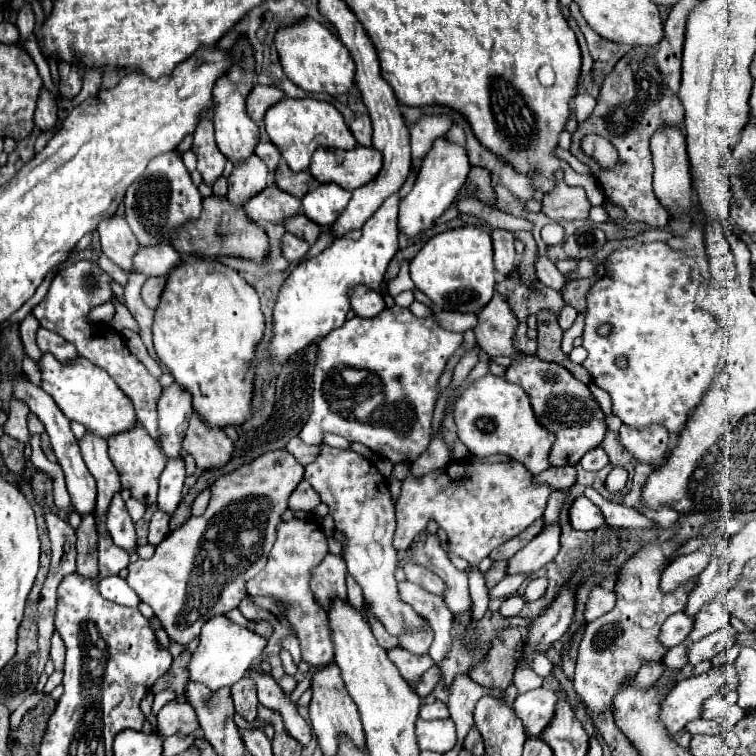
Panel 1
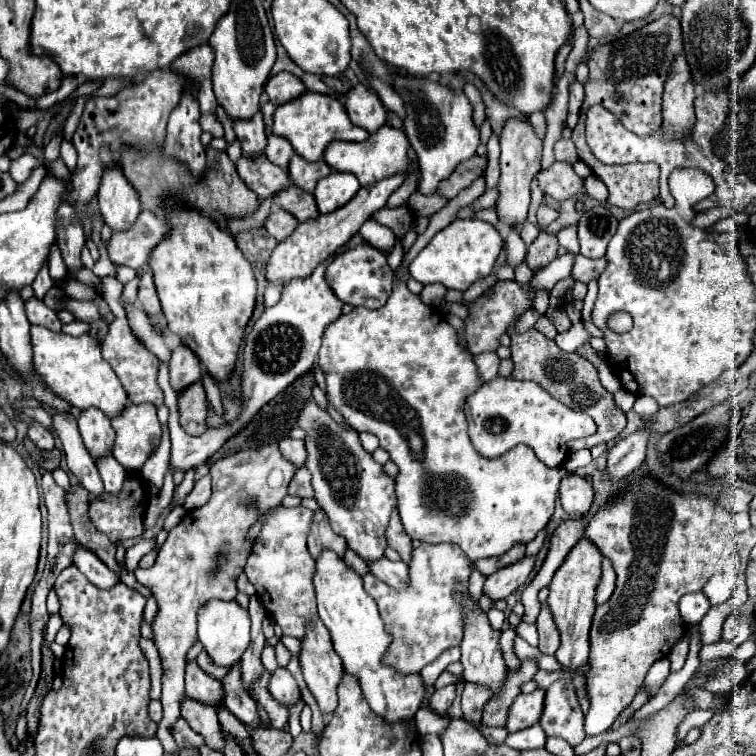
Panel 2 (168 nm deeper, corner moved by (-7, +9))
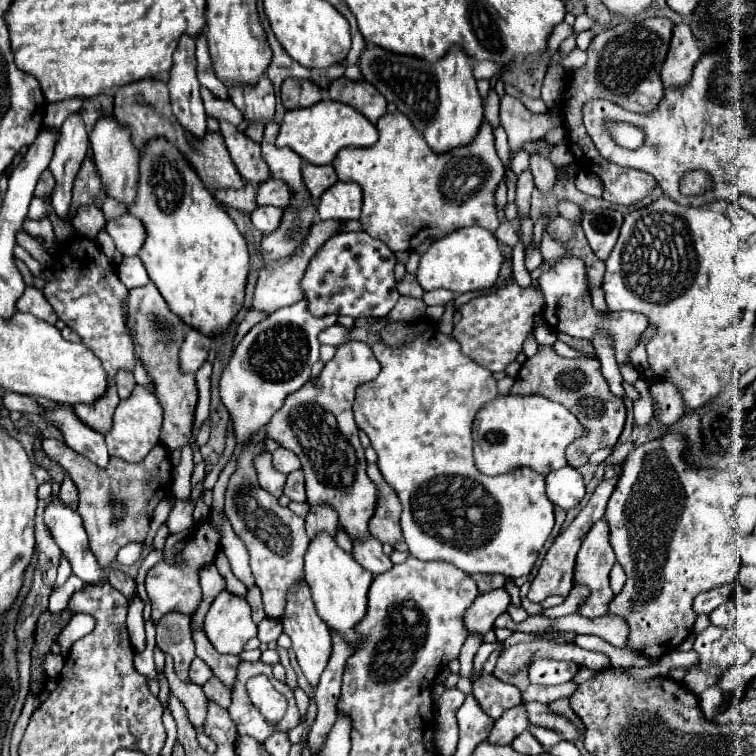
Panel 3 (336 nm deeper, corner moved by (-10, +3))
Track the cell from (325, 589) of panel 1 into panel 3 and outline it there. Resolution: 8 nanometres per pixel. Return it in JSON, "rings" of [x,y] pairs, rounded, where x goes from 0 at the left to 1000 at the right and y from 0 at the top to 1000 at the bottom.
{"rings":[[[409,667],[409,680],[403,683],[403,698],[406,706],[414,712],[414,706],[419,704],[435,704],[438,709],[443,709],[446,704],[446,677],[443,672],[438,672],[435,667]]]}

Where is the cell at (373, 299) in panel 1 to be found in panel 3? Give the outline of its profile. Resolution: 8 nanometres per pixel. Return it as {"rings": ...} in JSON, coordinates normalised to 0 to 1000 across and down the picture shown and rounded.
{"rings":[[[448,307],[440,310],[411,341],[403,365],[398,368],[401,397],[414,418],[456,415],[456,418],[512,418],[525,402],[522,381],[522,339],[504,317],[483,307]]]}

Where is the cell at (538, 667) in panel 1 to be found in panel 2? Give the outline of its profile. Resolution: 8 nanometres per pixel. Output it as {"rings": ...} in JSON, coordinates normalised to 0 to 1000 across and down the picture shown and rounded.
{"rings":[[[689,823],[680,831],[683,837],[693,844],[702,854],[710,856],[713,849],[713,841],[709,827],[701,827]]]}

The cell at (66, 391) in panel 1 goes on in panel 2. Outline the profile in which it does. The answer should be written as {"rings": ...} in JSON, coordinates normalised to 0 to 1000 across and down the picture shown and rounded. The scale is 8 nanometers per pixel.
{"rings":[[[42,431],[42,460],[48,492],[58,500],[66,516],[77,519],[106,542],[130,540],[143,553],[153,553],[161,548],[169,534],[169,521],[161,513],[156,497],[148,492],[148,484],[135,474],[127,447],[122,447],[119,442],[98,447],[82,439],[63,439],[61,434]]]}

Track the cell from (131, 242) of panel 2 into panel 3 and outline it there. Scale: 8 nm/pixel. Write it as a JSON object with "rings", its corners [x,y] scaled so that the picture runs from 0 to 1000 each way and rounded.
{"rings":[[[163,283],[152,291],[144,291],[139,296],[139,304],[163,339],[179,339],[184,333],[184,325],[189,325],[189,294],[184,294],[173,283]]]}

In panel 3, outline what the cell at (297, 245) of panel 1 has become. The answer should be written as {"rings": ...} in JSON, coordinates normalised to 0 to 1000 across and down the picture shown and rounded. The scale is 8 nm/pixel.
{"rings":[[[340,272],[332,280],[332,294],[340,304],[358,307],[358,304],[364,304],[364,299],[369,299],[372,283],[374,283],[372,275],[364,275],[364,272]]]}

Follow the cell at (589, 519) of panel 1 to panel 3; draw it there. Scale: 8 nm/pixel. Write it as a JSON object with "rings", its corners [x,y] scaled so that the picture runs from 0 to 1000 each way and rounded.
{"rings":[[[745,616],[745,622],[731,622],[721,630],[721,648],[724,648],[724,659],[734,669],[753,675],[771,661],[774,638],[761,619]]]}

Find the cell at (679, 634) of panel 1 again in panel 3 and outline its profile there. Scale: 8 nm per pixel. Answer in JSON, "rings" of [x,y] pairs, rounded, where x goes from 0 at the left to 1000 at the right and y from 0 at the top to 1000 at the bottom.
{"rings":[[[970,772],[962,775],[951,775],[951,778],[940,778],[935,783],[927,783],[919,796],[917,796],[917,807],[922,812],[940,812],[951,799],[956,799],[959,794],[964,794],[970,780]]]}

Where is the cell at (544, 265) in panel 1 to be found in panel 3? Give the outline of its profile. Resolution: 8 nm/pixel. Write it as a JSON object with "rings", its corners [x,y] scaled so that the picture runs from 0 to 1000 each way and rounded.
{"rings":[[[705,201],[702,204],[702,225],[708,225],[708,243],[716,254],[724,254],[731,249],[731,241],[734,241],[734,233],[737,233],[737,225],[734,220],[726,214],[726,209]]]}

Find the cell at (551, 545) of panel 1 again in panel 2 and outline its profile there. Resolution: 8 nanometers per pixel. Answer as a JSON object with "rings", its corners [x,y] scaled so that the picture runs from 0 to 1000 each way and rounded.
{"rings":[[[693,735],[683,746],[656,754],[651,762],[643,765],[640,783],[648,788],[651,796],[675,788],[683,778],[693,775],[696,765],[701,762],[701,757],[706,751],[706,743],[709,743],[709,735]]]}

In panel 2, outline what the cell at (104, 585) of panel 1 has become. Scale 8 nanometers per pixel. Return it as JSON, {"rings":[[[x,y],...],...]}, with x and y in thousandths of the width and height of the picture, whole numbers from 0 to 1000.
{"rings":[[[108,722],[101,725],[98,733],[98,749],[103,749],[103,754],[130,778],[135,780],[146,780],[153,772],[159,772],[159,762],[153,757],[148,757],[124,730],[111,728]]]}

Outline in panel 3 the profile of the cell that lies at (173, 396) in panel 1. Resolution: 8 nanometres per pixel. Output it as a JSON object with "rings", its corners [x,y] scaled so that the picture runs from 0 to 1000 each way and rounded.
{"rings":[[[253,434],[245,444],[245,452],[239,458],[237,474],[239,474],[239,489],[242,492],[261,492],[266,481],[274,476],[276,460],[282,447],[274,442],[266,442],[263,437]]]}

